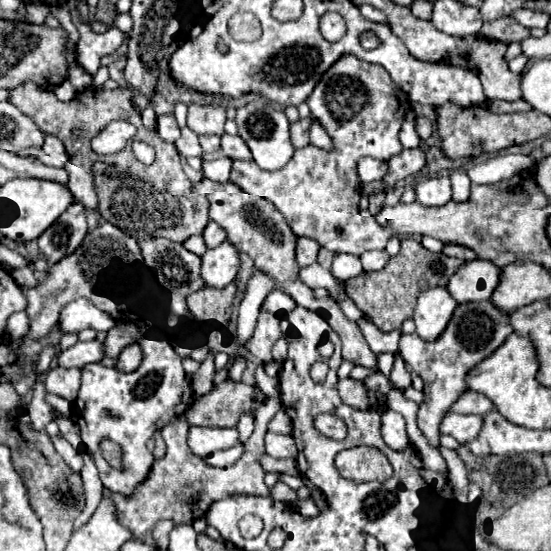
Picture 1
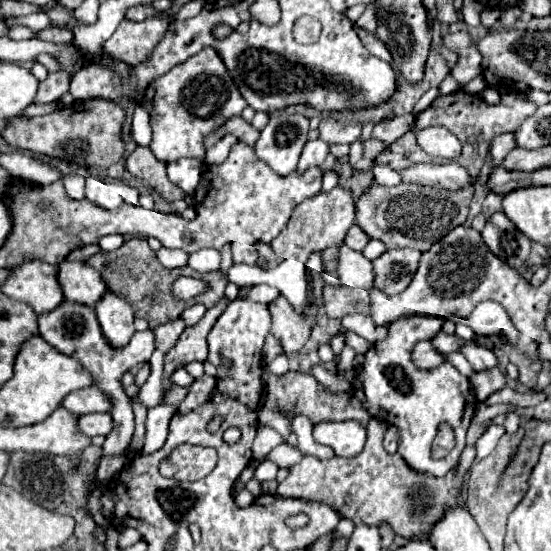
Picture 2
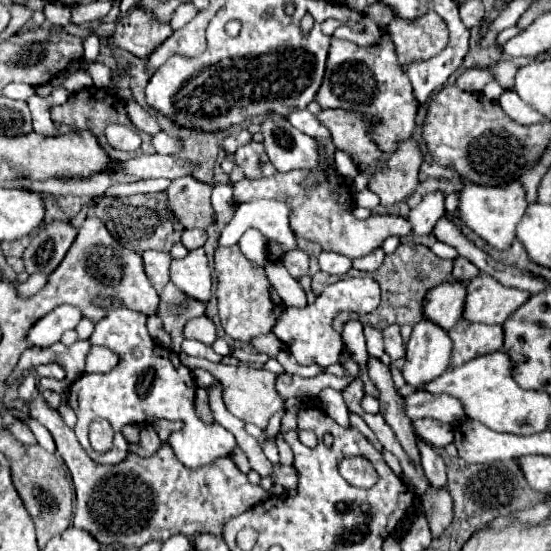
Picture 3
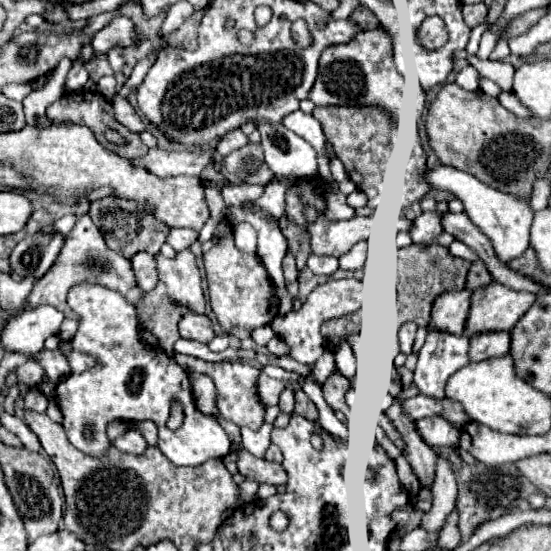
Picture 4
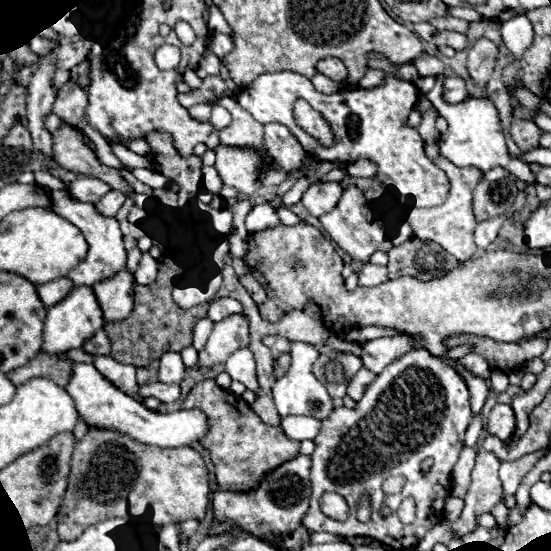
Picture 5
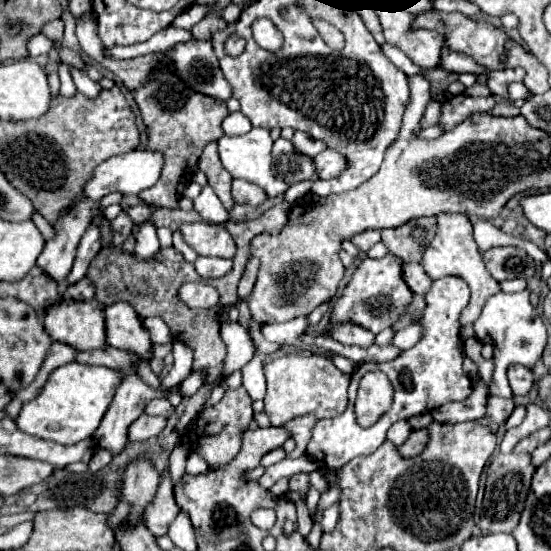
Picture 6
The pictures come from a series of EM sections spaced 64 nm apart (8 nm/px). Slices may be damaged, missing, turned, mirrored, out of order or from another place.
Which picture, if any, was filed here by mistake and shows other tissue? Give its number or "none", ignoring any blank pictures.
none

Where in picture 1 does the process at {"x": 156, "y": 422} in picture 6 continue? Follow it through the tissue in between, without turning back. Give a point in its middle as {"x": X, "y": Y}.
{"x": 464, "y": 428}

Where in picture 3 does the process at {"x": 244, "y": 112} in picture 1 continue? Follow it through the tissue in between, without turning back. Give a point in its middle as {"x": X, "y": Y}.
{"x": 290, "y": 150}

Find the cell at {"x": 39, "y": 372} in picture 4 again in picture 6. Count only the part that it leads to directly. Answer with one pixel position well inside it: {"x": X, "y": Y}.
{"x": 521, "y": 381}

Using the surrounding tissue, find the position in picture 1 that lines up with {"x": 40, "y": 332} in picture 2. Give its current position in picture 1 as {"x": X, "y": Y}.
{"x": 509, "y": 336}

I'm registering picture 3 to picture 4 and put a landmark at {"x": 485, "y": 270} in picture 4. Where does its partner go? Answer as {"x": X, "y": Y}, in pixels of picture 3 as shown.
{"x": 472, "y": 270}

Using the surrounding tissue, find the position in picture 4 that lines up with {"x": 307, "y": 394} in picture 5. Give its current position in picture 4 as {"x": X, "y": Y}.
{"x": 286, "y": 154}

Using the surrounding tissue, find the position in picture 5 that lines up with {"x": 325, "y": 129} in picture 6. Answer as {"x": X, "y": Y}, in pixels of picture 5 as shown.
{"x": 380, "y": 390}

